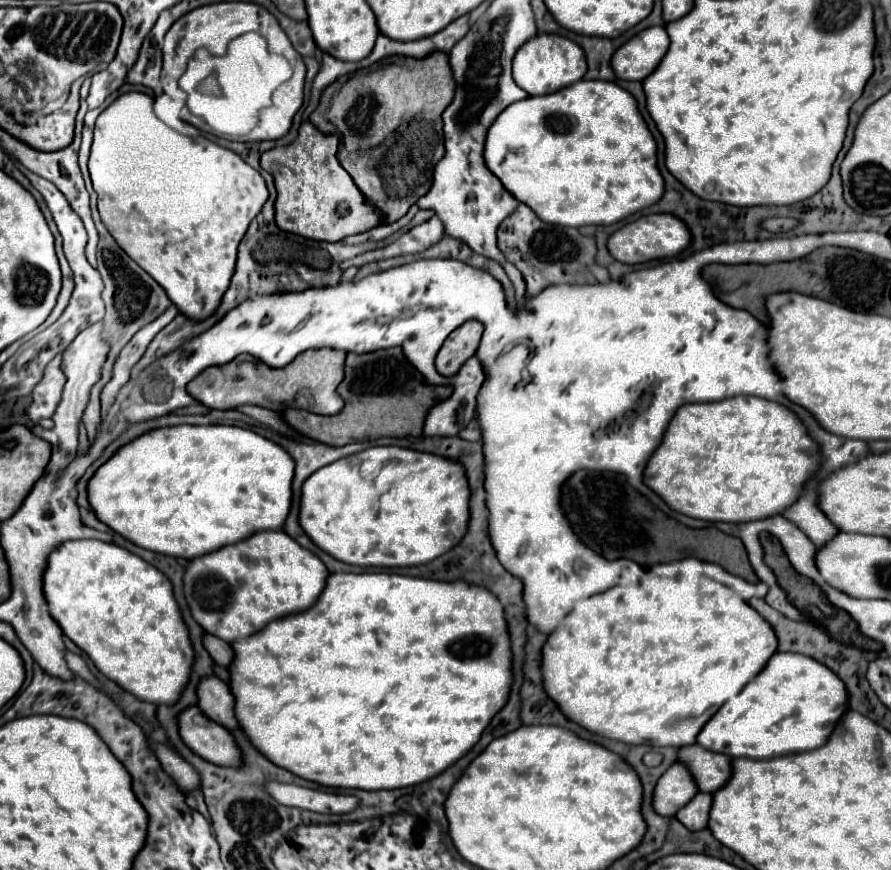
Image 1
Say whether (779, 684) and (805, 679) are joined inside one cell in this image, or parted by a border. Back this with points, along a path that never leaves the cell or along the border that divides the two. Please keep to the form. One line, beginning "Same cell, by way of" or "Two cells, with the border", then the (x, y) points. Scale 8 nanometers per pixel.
Same cell, by way of (792, 692)

